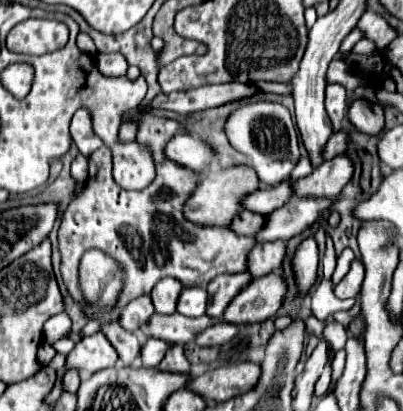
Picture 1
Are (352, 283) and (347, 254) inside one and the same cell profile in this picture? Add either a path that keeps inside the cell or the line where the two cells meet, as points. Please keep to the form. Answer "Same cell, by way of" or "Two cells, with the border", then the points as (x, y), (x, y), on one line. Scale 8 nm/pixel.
Two cells, with the border (334, 286), (338, 286), (338, 283), (340, 283), (340, 281), (342, 281), (342, 279), (347, 275), (347, 272), (350, 270), (351, 262), (355, 258)

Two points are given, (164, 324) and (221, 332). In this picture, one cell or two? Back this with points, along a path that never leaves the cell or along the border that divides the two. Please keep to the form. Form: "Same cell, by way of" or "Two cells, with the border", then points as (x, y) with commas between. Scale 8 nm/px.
Two cells, with the border (194, 343), (195, 338), (204, 329), (206, 329), (206, 327), (211, 327), (212, 325), (215, 325), (218, 321)

